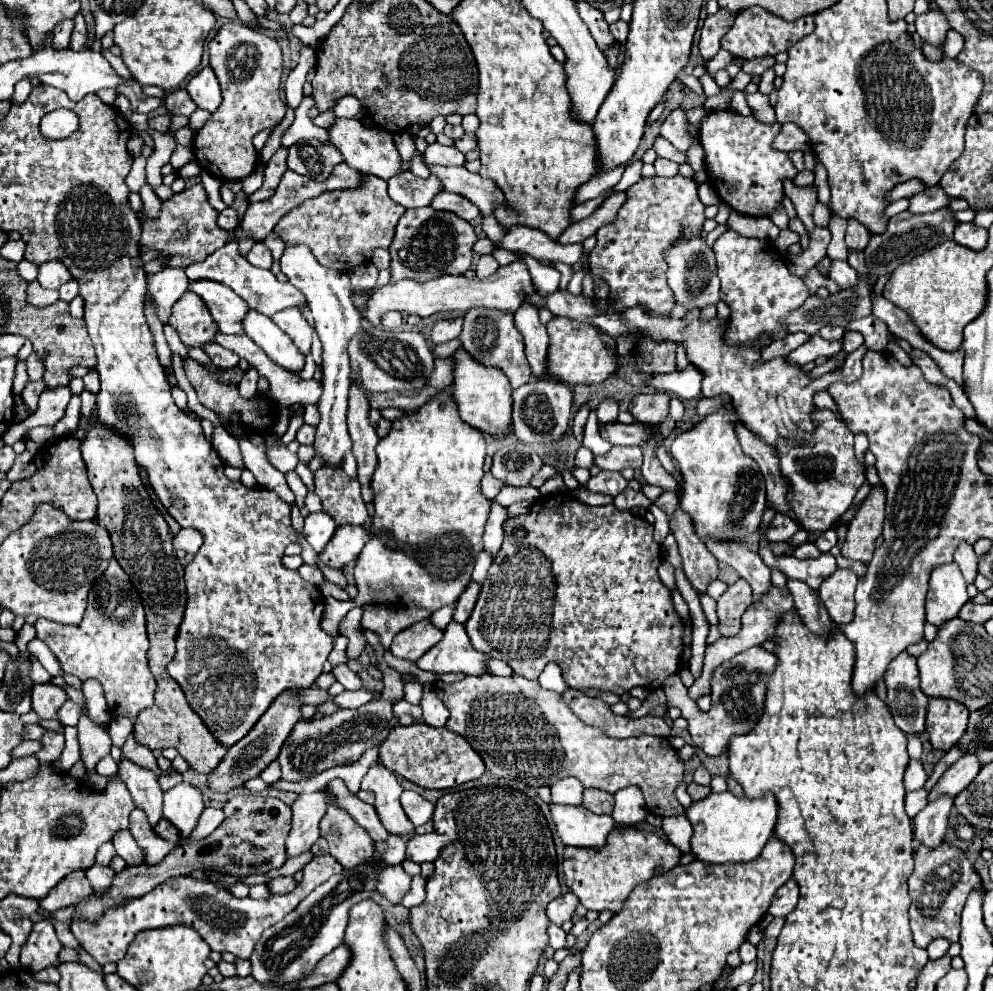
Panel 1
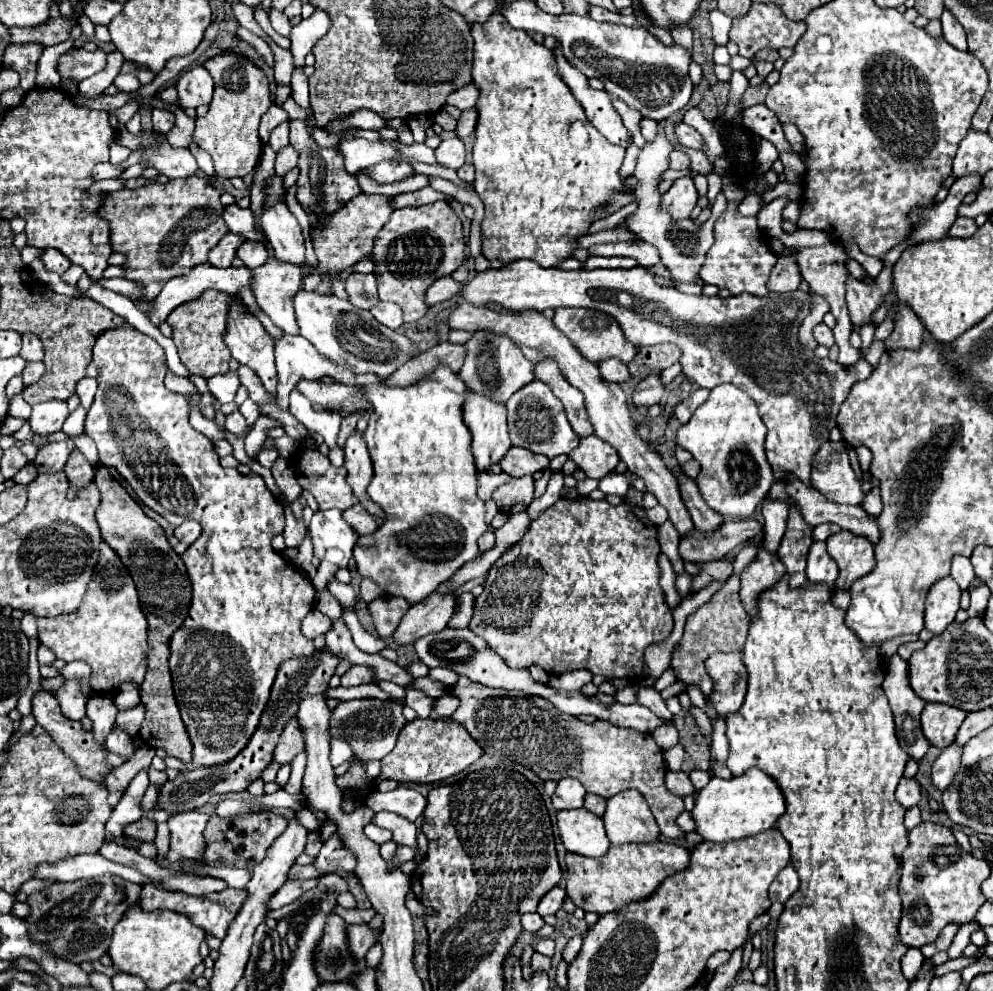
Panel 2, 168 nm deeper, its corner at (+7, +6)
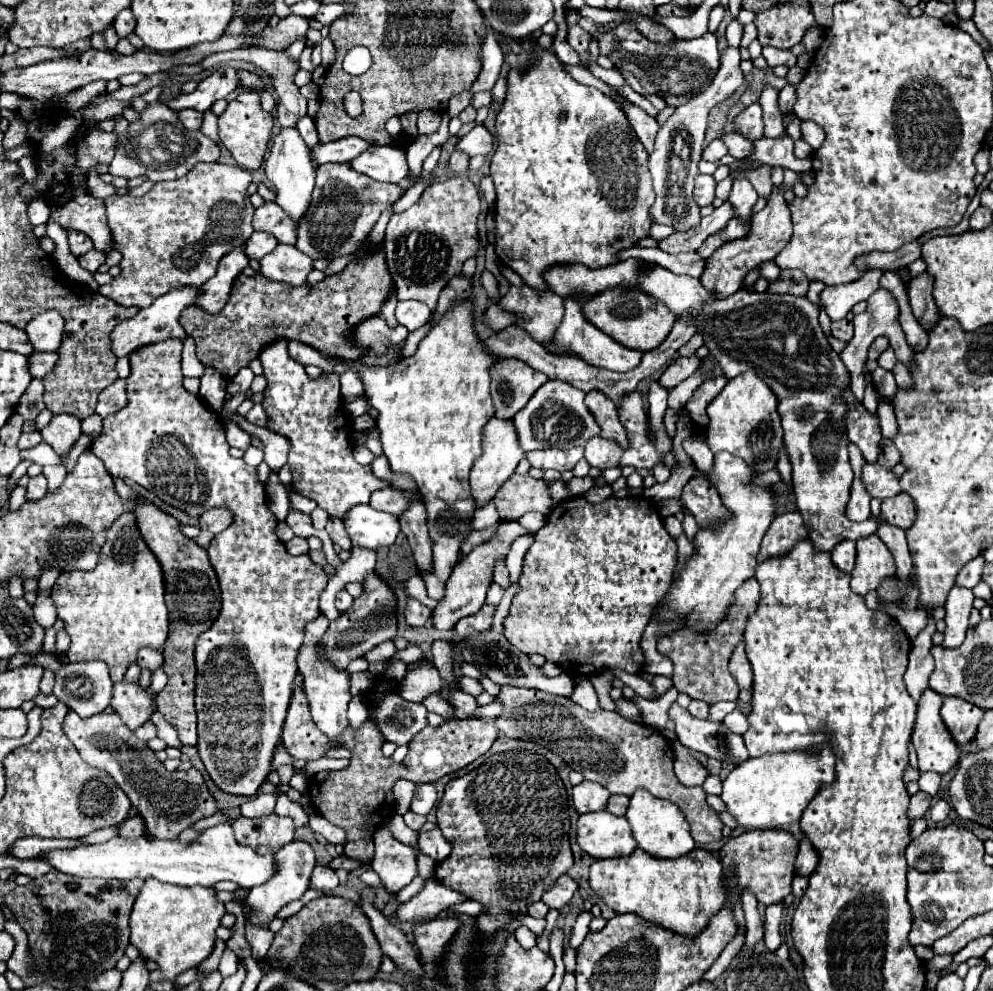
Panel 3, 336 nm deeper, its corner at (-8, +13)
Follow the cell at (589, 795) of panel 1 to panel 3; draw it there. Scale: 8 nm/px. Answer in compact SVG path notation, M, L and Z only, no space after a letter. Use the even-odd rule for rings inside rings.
M611 795L609 803L607 803L607 811L613 815L625 815L627 803L629 803L627 795Z

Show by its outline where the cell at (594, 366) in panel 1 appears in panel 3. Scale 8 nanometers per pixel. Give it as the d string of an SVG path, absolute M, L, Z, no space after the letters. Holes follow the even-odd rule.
M605 291L593 295L583 303L583 315L597 329L637 351L655 349L669 335L675 323L675 315L671 315L663 303L651 303L651 299L647 299L647 295L639 295L639 291Z

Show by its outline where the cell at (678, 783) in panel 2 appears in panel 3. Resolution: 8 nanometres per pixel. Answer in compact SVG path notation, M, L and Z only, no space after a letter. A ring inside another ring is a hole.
M675 741L673 749L675 749L675 775L677 775L677 779L687 787L701 785L705 781L705 777L709 775L707 769L691 755L691 751L687 751L687 747L681 747L679 741Z

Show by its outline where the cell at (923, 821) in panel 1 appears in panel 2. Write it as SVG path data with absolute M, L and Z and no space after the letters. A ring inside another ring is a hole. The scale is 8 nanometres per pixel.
M952 744L948 748L942 750L942 754L938 756L938 760L932 766L932 782L940 788L946 790L948 784L952 782L954 774L960 768L960 754L962 754L962 746Z

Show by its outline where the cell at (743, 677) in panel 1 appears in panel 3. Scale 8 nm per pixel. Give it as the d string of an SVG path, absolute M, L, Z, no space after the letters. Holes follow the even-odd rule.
M739 643L737 649L733 651L733 655L729 659L729 671L735 677L739 689L749 691L753 687L753 669L751 669L751 663L745 655L745 645L743 643Z

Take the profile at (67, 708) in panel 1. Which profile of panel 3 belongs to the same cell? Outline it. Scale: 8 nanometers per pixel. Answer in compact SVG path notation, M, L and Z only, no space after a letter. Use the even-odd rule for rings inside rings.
M103 661L65 663L55 675L53 693L81 717L97 715L111 701L109 669Z

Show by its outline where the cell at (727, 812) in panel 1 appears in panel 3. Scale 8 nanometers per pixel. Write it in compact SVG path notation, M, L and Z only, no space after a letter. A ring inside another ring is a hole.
M829 747L817 753L769 753L755 759L747 759L737 765L723 781L721 799L727 813L735 817L739 827L745 829L771 829L793 821L799 821L803 809L813 799L823 783L833 779L835 757Z

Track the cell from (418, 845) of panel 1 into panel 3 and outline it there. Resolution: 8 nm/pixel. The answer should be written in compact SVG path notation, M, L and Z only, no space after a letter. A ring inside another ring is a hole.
M381 827L373 839L375 855L371 861L371 869L381 877L387 891L397 893L417 875L417 849L405 843L399 843L391 837L391 833Z

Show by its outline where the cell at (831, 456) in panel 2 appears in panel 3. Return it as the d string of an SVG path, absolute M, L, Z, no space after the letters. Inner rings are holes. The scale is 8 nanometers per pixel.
M865 463L861 471L861 481L871 497L885 499L901 493L899 479L891 473L891 469L875 465L875 463Z

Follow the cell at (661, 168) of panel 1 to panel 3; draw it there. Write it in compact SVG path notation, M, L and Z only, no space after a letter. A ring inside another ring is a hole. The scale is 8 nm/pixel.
M719 139L711 141L705 149L703 149L703 159L705 161L721 161L727 155L727 147L723 147L723 143L719 143Z

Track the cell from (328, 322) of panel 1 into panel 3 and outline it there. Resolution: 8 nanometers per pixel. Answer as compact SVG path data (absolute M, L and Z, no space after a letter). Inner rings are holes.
M295 127L281 129L281 133L273 139L271 153L265 161L265 175L275 187L275 203L289 215L289 219L295 225L299 225L299 221L305 217L311 205L311 193L315 187L315 171L309 159L309 149Z

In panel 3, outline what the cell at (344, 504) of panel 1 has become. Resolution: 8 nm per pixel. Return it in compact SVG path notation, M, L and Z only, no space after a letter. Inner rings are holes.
M275 339L269 345L265 345L259 353L259 361L263 365L263 373L267 377L267 387L265 387L265 401L263 407L269 415L269 429L275 433L285 435L291 441L291 453L289 453L289 467L293 473L293 487L297 493L317 501L321 509L325 509L329 515L343 517L347 509L351 509L357 503L369 503L369 497L373 491L387 487L383 479L375 479L371 475L369 465L359 465L353 457L353 431L349 425L349 419L343 419L339 411L341 405L341 393L339 393L339 375L331 373L329 377L323 375L321 379L309 379L303 365L293 361L287 351L287 341L285 339Z

